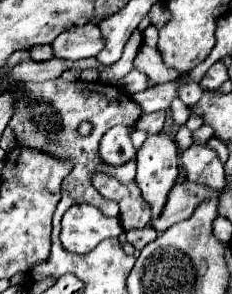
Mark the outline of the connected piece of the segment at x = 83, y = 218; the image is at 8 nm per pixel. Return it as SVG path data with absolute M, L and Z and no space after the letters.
M81 203L67 209L61 223L61 243L71 253L89 253L103 239L123 233L119 217L105 217L97 207Z

